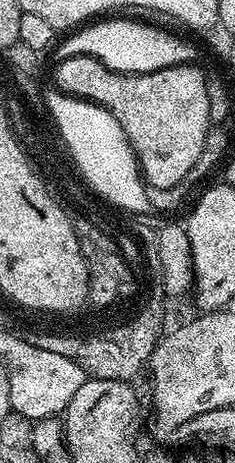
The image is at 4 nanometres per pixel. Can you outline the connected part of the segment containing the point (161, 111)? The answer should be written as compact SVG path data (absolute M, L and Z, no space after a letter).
M85 54L59 59L58 65L54 73L68 90L100 98L100 102L108 102L108 106L120 114L120 122L128 126L128 134L132 134L132 142L136 142L136 150L140 150L140 158L144 158L144 170L148 170L148 178L152 178L156 186L166 187L194 168L210 129L204 70L185 64L149 74L120 74Z

